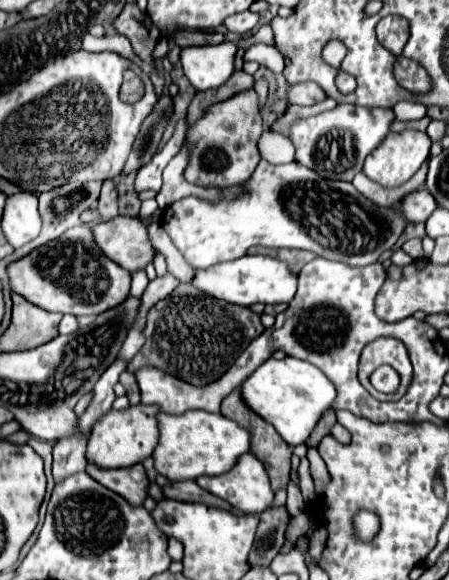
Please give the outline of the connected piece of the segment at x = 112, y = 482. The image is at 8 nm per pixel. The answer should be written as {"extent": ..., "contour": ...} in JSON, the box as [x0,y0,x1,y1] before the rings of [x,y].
{"extent":[87,464,149,506],"contour":[[[135,464],[125,470],[97,470],[97,466],[87,466],[87,472],[105,488],[121,494],[129,504],[143,506],[149,490],[149,480],[143,464]]]}

